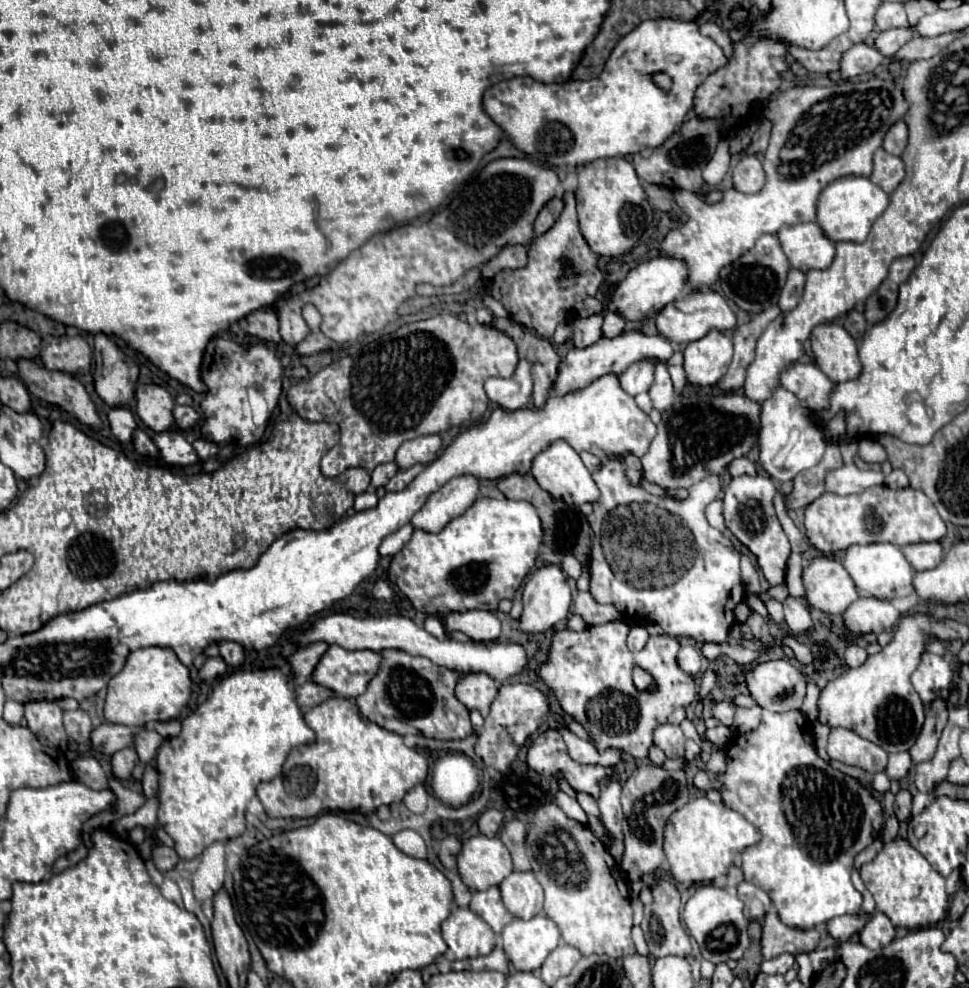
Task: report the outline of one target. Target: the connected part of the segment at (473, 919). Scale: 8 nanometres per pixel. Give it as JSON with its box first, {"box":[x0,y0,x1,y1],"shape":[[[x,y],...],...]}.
{"box":[441,906,495,962],"shape":[[[455,906],[441,924],[441,936],[447,944],[445,958],[449,962],[485,956],[495,946],[495,932],[491,932],[491,926],[469,908],[459,906]]]}

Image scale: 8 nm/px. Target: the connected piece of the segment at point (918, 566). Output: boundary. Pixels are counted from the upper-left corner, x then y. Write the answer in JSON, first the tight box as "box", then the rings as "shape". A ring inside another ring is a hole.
{"box":[901,542,943,570],"shape":[[[921,542],[921,544],[909,544],[903,546],[901,552],[907,556],[907,562],[915,570],[931,570],[935,568],[943,558],[943,548],[939,542]]]}

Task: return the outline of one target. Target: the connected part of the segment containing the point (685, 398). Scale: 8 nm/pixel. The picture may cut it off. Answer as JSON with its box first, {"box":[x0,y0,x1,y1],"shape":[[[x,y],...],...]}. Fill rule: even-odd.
{"box":[641,392,761,488],"shape":[[[685,392],[675,400],[675,404],[663,412],[661,422],[657,424],[657,436],[653,438],[647,454],[641,458],[643,478],[661,488],[689,488],[697,484],[709,474],[721,474],[729,462],[735,458],[747,456],[751,448],[757,446],[757,430],[759,430],[759,414],[761,406],[739,392],[733,394],[701,394],[701,392]]]}

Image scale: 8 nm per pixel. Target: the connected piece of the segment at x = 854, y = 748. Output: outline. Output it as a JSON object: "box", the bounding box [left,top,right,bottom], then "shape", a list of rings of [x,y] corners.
{"box":[827,728,887,774],"shape":[[[833,728],[829,734],[829,744],[827,744],[827,754],[833,760],[839,760],[847,766],[857,766],[863,768],[871,774],[883,772],[887,766],[887,752],[857,736],[855,732],[847,728]]]}

